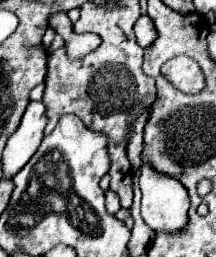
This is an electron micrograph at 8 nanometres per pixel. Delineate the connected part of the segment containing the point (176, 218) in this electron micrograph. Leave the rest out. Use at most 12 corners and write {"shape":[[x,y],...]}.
{"shape":[[141,167],[141,217],[153,231],[187,225],[179,179]]}

